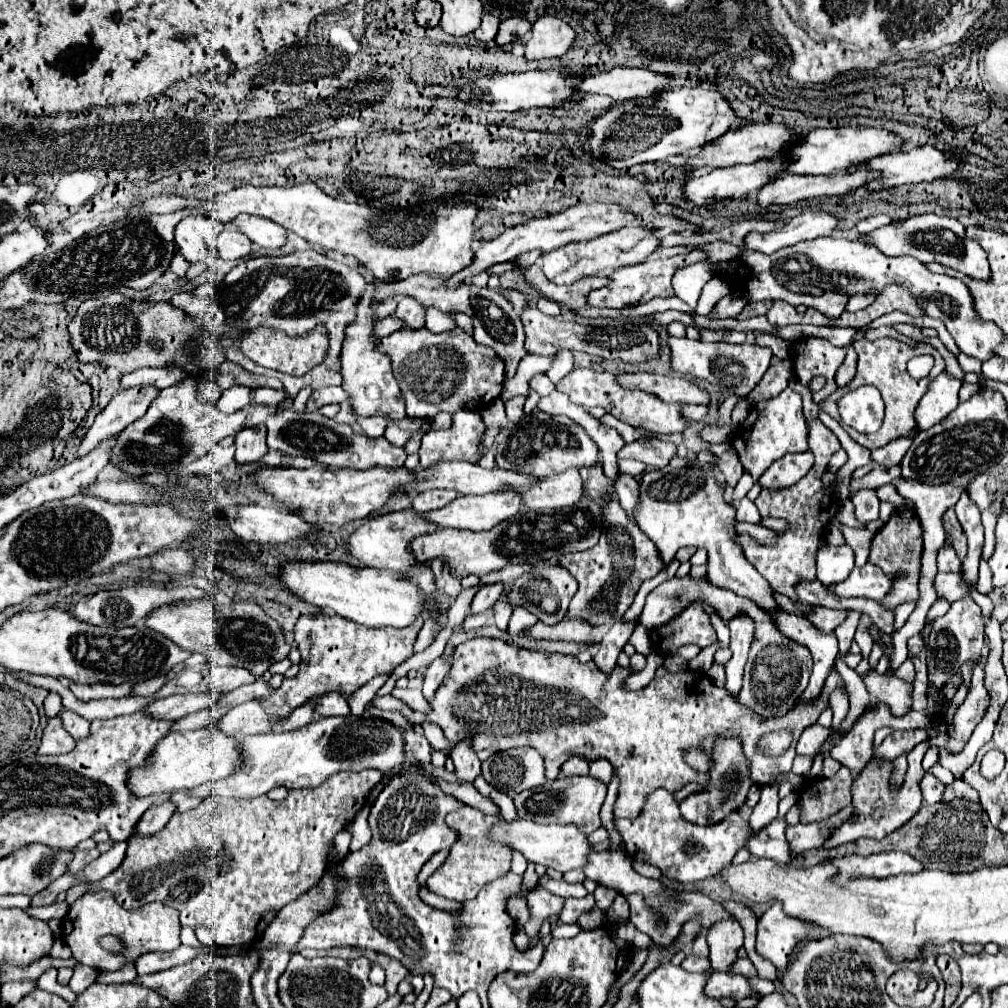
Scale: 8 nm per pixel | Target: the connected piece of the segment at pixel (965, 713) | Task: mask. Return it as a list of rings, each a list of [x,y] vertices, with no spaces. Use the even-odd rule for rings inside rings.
[[[980,656],[978,664],[974,664],[974,674],[972,674],[972,682],[968,688],[968,696],[954,716],[954,734],[950,734],[950,744],[948,744],[950,752],[962,750],[962,746],[970,738],[972,730],[976,728],[976,724],[986,714],[986,708],[990,704],[990,692],[984,686],[986,662],[988,662],[988,658]]]

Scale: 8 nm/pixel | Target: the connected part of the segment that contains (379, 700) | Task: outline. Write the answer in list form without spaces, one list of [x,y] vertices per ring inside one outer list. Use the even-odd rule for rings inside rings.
[[[388,694],[388,696],[376,696],[376,698],[372,700],[372,706],[380,708],[380,710],[400,710],[400,712],[404,712],[404,716],[406,716],[412,724],[416,724],[416,720],[414,720],[414,716],[412,716],[412,710],[406,708],[406,706],[404,706],[400,700],[396,700],[392,694]]]

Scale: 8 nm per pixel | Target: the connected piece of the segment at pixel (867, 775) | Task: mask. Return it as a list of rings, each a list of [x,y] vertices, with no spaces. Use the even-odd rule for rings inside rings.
[[[928,740],[920,742],[908,754],[908,770],[906,770],[902,786],[892,786],[890,784],[890,778],[892,778],[892,772],[894,772],[894,762],[892,760],[872,758],[852,782],[852,808],[854,808],[852,816],[846,822],[842,822],[842,826],[834,828],[834,832],[826,838],[822,848],[826,848],[826,850],[838,848],[838,846],[854,842],[858,838],[882,840],[884,836],[894,832],[898,826],[906,824],[916,814],[916,810],[922,806],[922,794],[918,790],[918,778],[922,778],[922,774],[924,774],[920,764],[922,764],[922,758],[924,758],[926,750],[928,750]]]

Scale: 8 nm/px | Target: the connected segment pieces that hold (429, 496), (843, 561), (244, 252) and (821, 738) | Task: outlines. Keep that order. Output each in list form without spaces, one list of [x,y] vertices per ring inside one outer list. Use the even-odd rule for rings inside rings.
[[[426,490],[414,496],[412,506],[416,512],[430,512],[436,508],[446,506],[446,502],[452,502],[458,496],[454,490]]]
[[[820,546],[816,552],[816,572],[822,584],[834,584],[846,580],[846,574],[854,566],[854,550],[850,546]]]
[[[224,230],[216,238],[216,250],[222,260],[240,260],[254,252],[252,242],[234,230]]]
[[[812,724],[802,732],[796,752],[798,754],[816,754],[820,750],[820,746],[828,740],[828,736],[830,736],[830,728],[822,728],[820,724]]]

